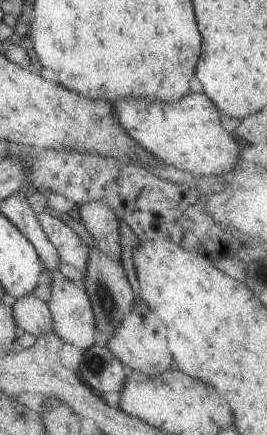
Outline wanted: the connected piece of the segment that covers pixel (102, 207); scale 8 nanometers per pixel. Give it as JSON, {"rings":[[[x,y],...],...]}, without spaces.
{"rings":[[[103,202],[80,206],[80,222],[94,239],[94,246],[113,261],[121,261],[120,225],[116,213]]]}

